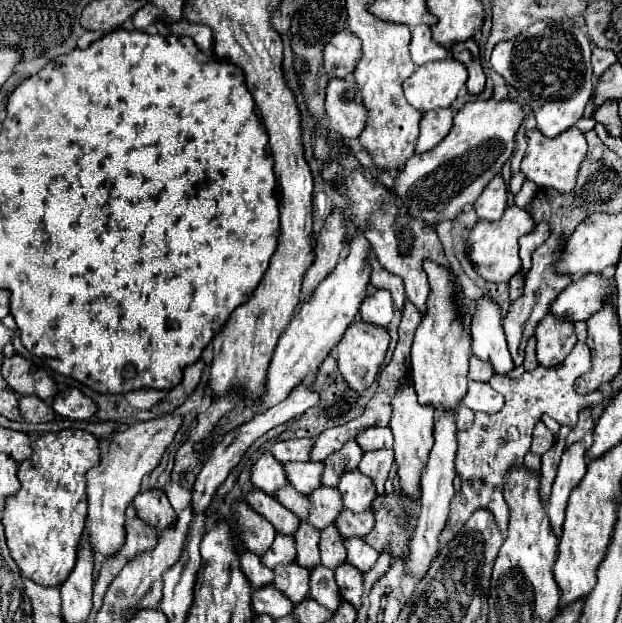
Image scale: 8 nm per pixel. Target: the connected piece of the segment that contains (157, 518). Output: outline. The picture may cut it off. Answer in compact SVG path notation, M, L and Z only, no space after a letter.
M147 490L135 496L133 506L137 516L143 518L151 528L165 530L175 520L175 512L167 500L167 496L159 490Z

